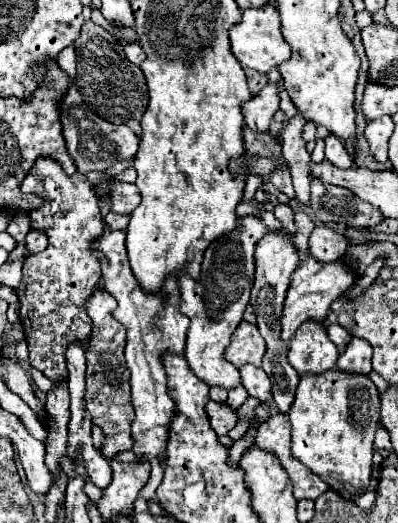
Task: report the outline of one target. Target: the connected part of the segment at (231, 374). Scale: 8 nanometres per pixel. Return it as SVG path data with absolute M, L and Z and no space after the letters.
M241 216L237 218L237 226L235 230L219 236L217 240L213 240L213 244L209 244L209 248L203 254L203 262L201 262L201 276L199 280L193 280L187 272L179 274L179 288L181 288L181 312L191 320L189 330L187 330L187 344L185 344L185 352L183 356L187 358L191 370L209 386L223 386L223 388L233 388L241 382L239 378L239 368L233 366L231 362L225 360L225 348L231 340L231 334L235 332L235 328L239 326L239 322L243 320L243 312L245 306L249 304L249 292L253 288L253 280L255 280L255 246L257 242L265 236L265 224L255 218L255 216Z

